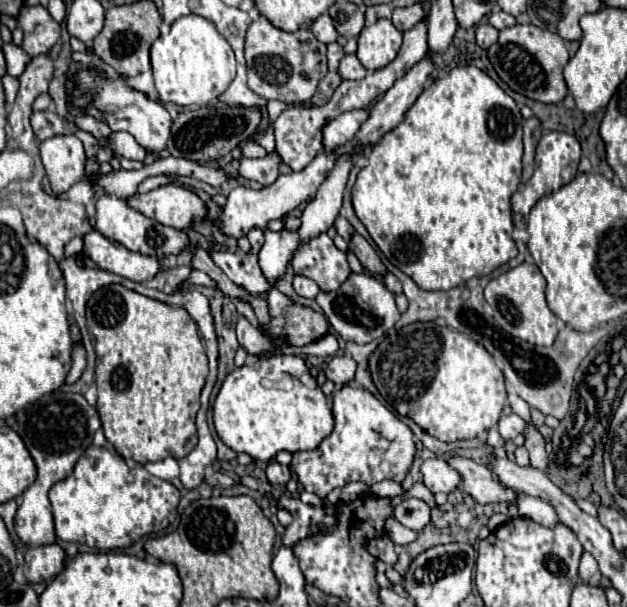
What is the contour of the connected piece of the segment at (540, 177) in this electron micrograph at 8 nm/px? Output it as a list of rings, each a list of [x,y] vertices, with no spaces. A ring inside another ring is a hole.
[[[550,132],[546,136],[540,138],[538,148],[536,148],[536,166],[534,166],[534,174],[532,178],[522,186],[522,190],[518,190],[512,196],[512,210],[520,212],[524,216],[528,216],[528,212],[532,210],[532,206],[546,194],[560,190],[562,186],[566,186],[578,172],[578,162],[580,162],[582,150],[578,140],[572,134],[566,132]]]

